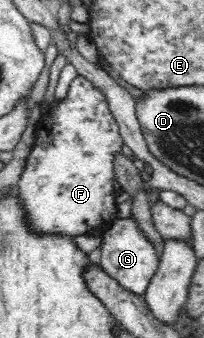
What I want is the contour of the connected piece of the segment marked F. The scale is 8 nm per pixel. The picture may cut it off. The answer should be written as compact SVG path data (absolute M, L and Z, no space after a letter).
M77 75L67 96L42 114L17 184L31 227L43 233L83 236L105 231L117 219L114 166L125 141L108 106L106 92Z

